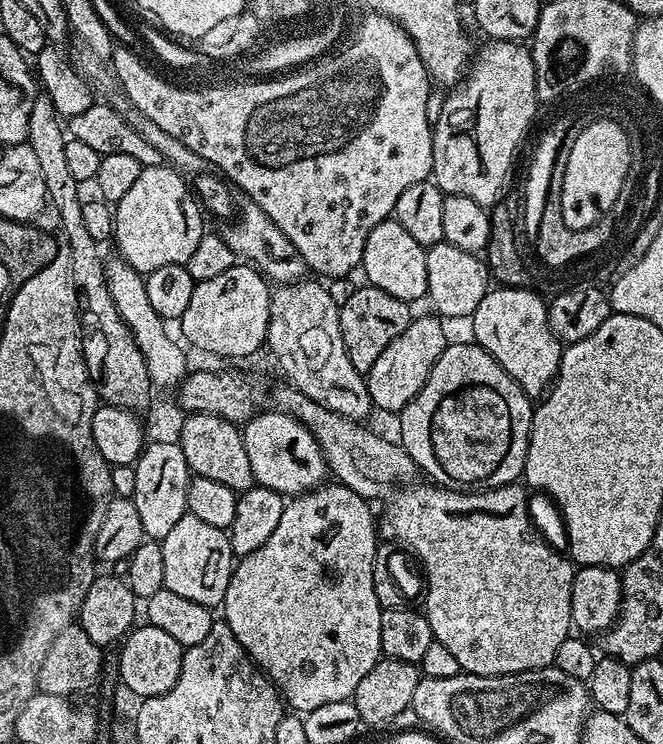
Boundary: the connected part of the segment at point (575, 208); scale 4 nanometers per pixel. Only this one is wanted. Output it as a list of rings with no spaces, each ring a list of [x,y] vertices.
[[[619,120],[590,122],[570,147],[562,183],[562,218],[570,230],[582,230],[601,223],[618,199],[626,172],[630,170],[629,129]]]

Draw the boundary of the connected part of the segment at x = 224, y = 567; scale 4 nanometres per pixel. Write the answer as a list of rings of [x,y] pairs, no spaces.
[[[185,514],[174,530],[166,534],[162,543],[162,559],[166,569],[164,587],[174,590],[174,594],[181,598],[191,598],[210,609],[223,605],[234,567],[232,541],[225,529],[215,528],[210,526],[210,522],[202,522],[202,518]]]

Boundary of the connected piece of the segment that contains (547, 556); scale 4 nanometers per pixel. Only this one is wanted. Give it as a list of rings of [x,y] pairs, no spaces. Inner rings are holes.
[[[420,483],[401,487],[387,497],[378,532],[383,539],[385,536],[400,544],[412,544],[413,554],[420,559],[428,575],[428,597],[422,608],[434,639],[453,652],[463,671],[479,676],[509,676],[555,665],[558,646],[566,642],[574,628],[570,614],[574,568],[536,533],[528,513],[529,493],[519,483],[483,490],[453,490]]]

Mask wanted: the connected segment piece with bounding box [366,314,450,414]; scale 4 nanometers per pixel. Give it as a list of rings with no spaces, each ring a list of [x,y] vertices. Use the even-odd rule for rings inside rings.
[[[435,314],[417,315],[410,326],[406,326],[406,330],[402,330],[402,334],[390,342],[390,346],[382,350],[382,355],[366,373],[373,409],[380,411],[381,408],[384,412],[399,414],[415,398],[418,390],[422,390],[434,362],[438,362],[442,350],[450,343],[450,337],[444,333],[444,324],[445,321]]]

